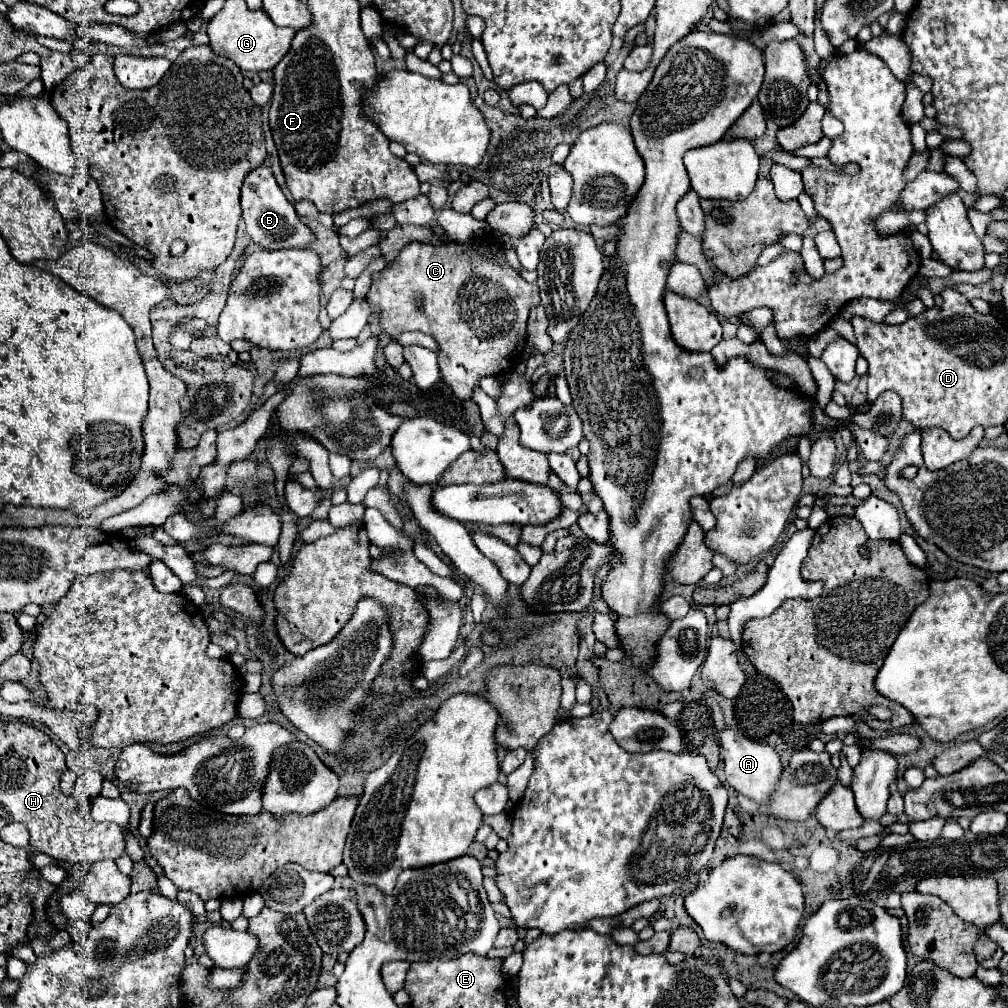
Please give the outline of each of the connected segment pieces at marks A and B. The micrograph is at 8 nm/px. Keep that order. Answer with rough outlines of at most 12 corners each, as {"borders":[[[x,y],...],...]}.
{"borders":[[[732,729],[716,731],[726,781],[766,805],[780,755]],[[268,165],[240,189],[246,231],[264,249],[308,249],[312,231]]]}

